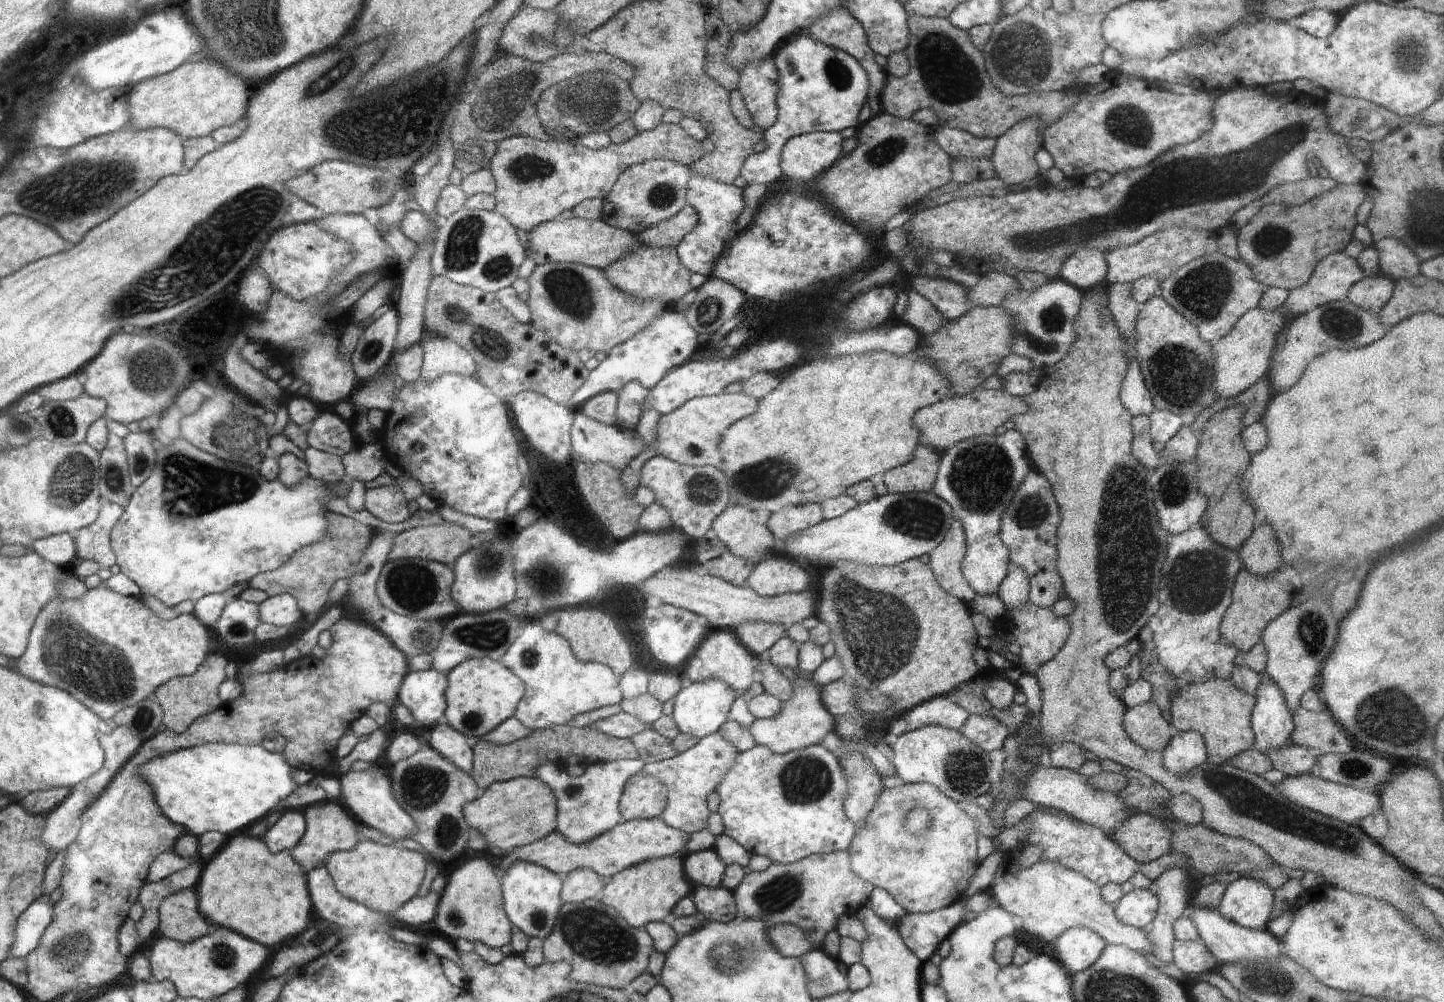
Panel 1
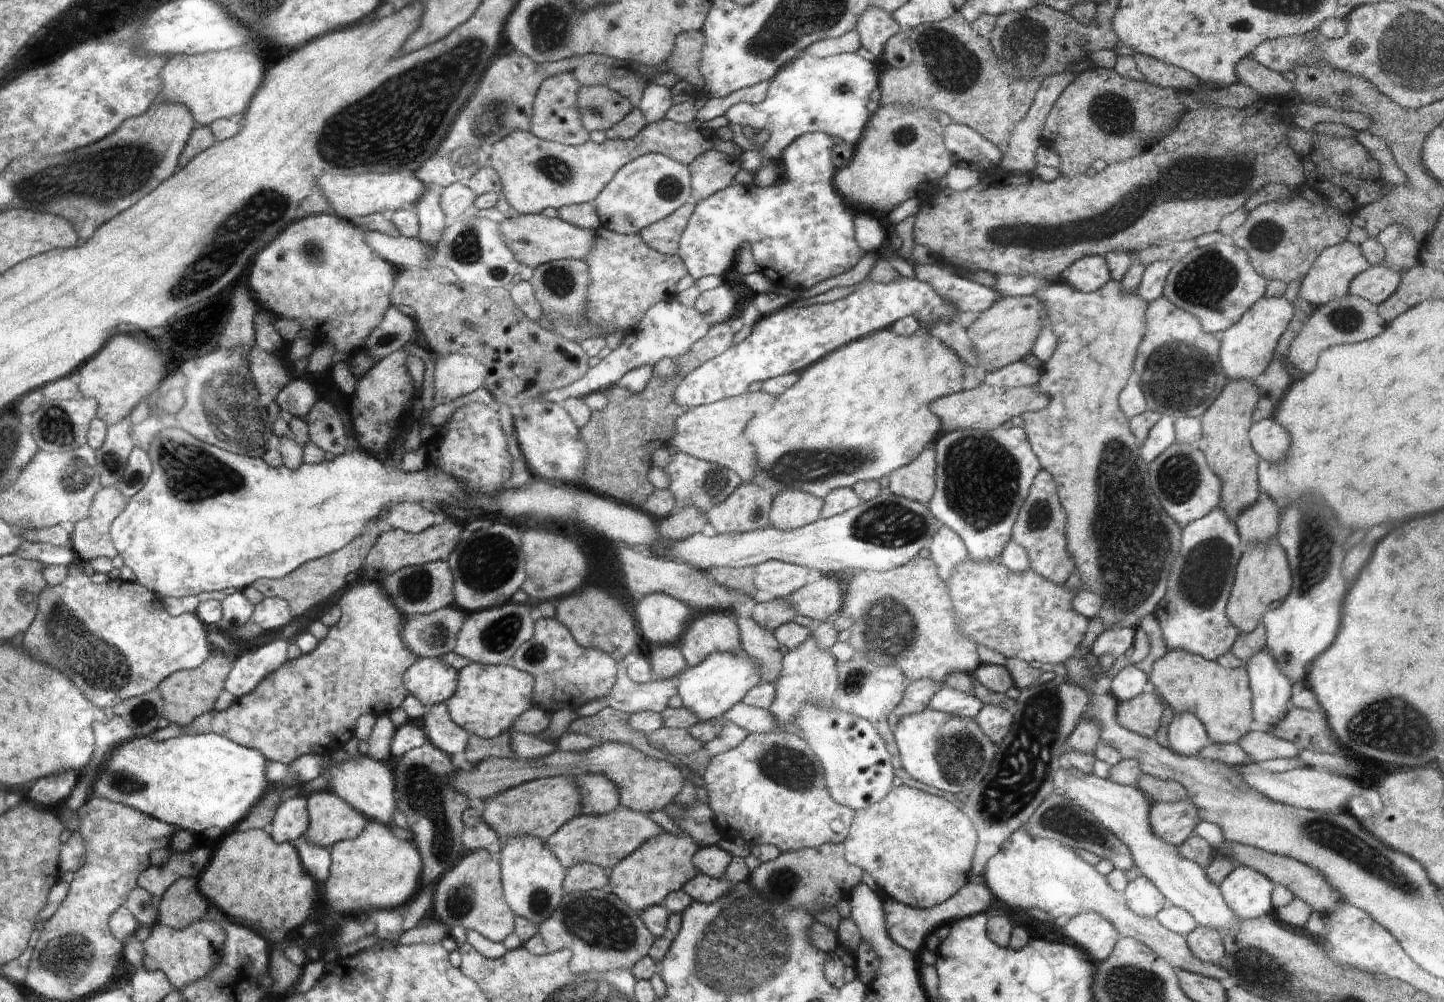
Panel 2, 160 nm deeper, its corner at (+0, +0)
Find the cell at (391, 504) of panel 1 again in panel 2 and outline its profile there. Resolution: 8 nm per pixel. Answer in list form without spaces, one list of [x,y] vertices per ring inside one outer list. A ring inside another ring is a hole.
[[[401,503],[391,507],[387,522],[392,529],[401,529],[406,533],[420,533],[437,524],[442,516],[436,516],[435,510],[420,503]]]

